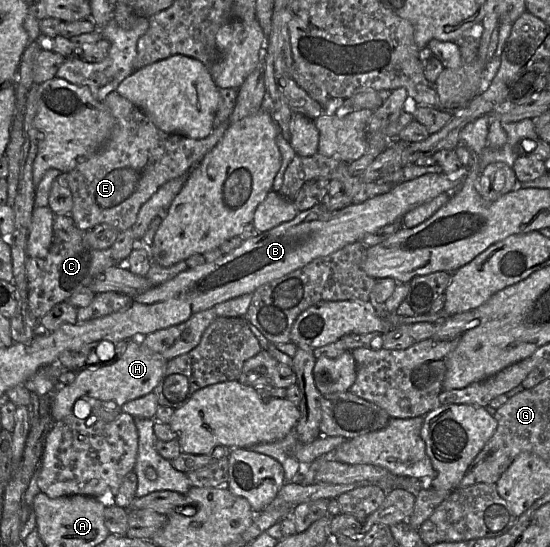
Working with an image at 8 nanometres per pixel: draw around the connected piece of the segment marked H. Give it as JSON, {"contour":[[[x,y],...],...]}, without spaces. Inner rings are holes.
{"contour":[[[141,339],[127,341],[124,352],[98,364],[87,365],[77,373],[73,383],[59,386],[52,394],[51,417],[53,422],[62,420],[73,409],[79,398],[90,397],[101,401],[114,401],[120,408],[128,401],[140,398],[154,390],[162,378],[168,360],[146,348]]]}

